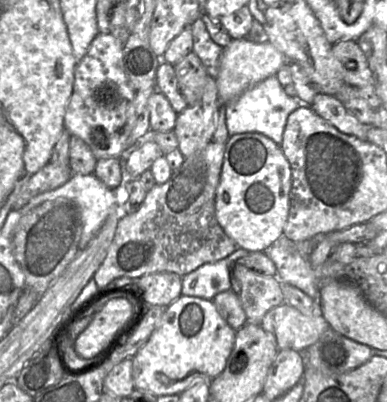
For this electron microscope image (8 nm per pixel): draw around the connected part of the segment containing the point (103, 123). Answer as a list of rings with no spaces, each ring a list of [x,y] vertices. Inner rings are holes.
[[[99,33],[75,67],[73,92],[66,109],[64,127],[70,135],[80,137],[97,160],[120,158],[136,123],[136,92],[124,71],[123,48],[124,44],[111,33]]]

